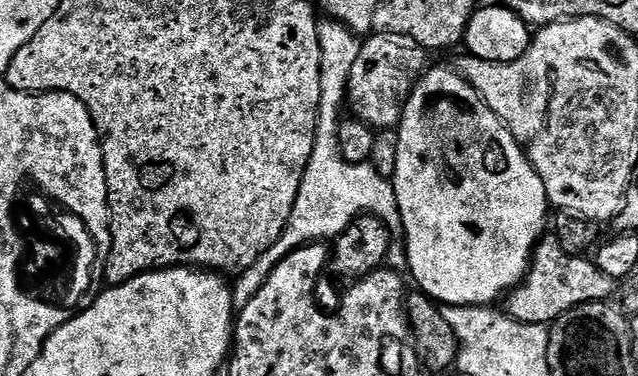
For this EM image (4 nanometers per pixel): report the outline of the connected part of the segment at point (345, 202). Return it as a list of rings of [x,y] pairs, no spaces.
[[[322,19],[318,22],[318,38],[320,39],[320,111],[318,112],[318,130],[314,140],[312,159],[308,159],[308,167],[302,176],[300,191],[296,195],[294,214],[290,217],[282,237],[272,250],[275,258],[286,257],[302,245],[322,243],[327,239],[339,237],[354,222],[354,218],[363,213],[373,213],[382,220],[389,220],[398,212],[398,201],[394,184],[376,172],[374,166],[367,163],[353,165],[342,156],[338,146],[338,122],[342,105],[347,104],[348,90],[352,67],[356,67],[356,59],[360,59],[362,41],[359,34],[351,31],[349,24],[333,19]]]

